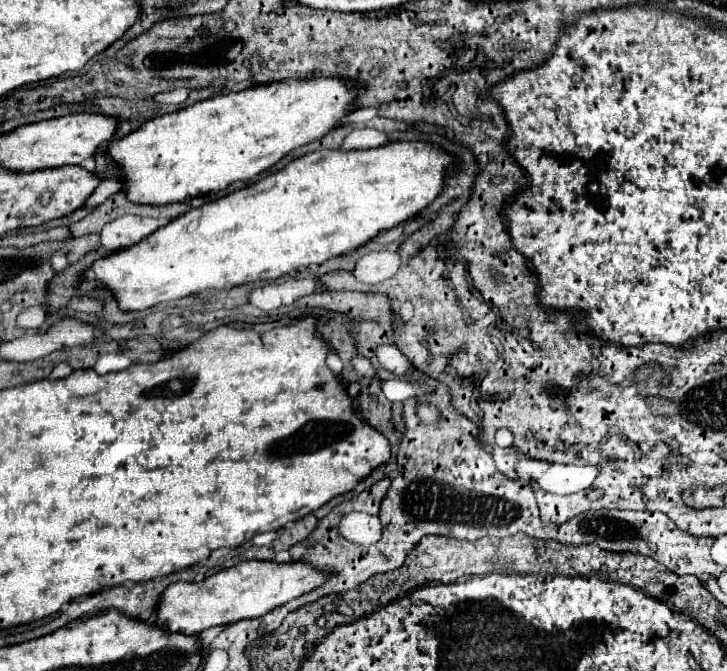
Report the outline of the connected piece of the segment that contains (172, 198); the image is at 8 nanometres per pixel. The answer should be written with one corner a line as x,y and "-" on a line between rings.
311,77
301,81
291,79
271,85
257,85
237,93
217,95
205,101
197,101
195,105
189,105
181,111
145,121
137,131
131,131
119,141
111,141
105,155
115,165
119,165
123,193
131,203
167,205
217,193
233,181
253,179
261,171
275,165
289,151
303,147
337,127
339,119
353,109
353,99
357,95
355,87
355,83
347,83
335,77

